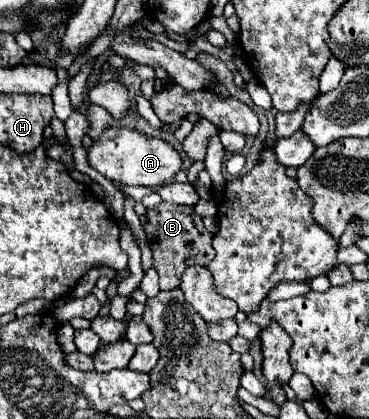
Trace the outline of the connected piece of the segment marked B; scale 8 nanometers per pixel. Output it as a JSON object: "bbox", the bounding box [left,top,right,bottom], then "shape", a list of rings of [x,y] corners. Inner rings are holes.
{"bbox":[139,203,215,291],"shape":[[[159,203],[157,207],[147,209],[145,215],[141,215],[139,219],[147,233],[147,241],[153,251],[153,267],[159,273],[159,287],[163,291],[171,291],[179,287],[181,273],[185,273],[189,265],[209,265],[209,261],[215,257],[211,247],[213,237],[205,229],[201,217],[193,211],[193,207]]]}

